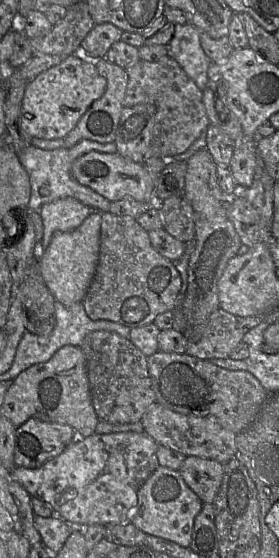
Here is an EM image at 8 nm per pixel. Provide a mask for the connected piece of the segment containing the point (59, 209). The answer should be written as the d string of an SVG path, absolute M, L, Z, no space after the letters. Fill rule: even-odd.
M63 198L44 204L39 210L44 235L42 247L38 250L43 251L55 233L75 230L90 214L96 212L103 213L74 198Z

